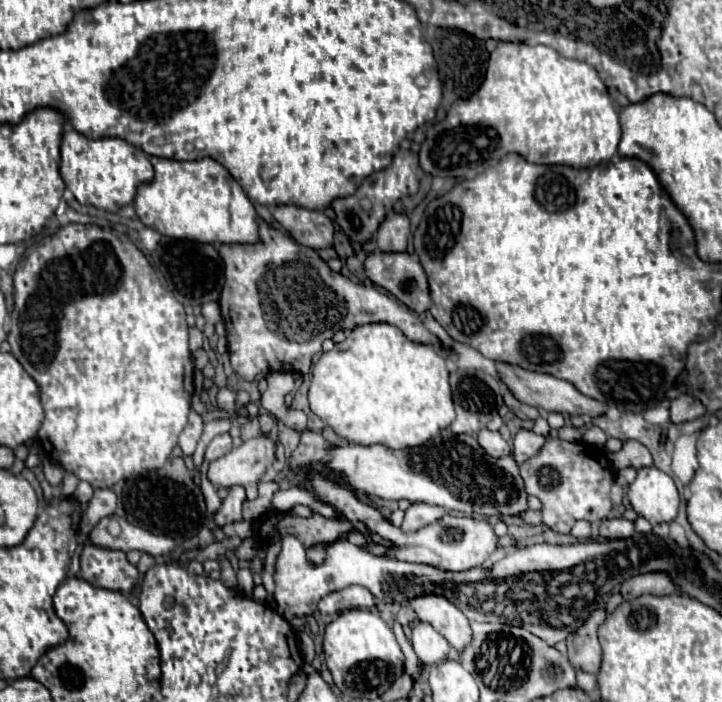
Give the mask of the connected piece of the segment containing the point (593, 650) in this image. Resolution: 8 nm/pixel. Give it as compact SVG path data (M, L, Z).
M597 609L591 617L567 637L567 657L575 669L597 673L601 665L601 647L597 641L597 629L605 621L605 609Z

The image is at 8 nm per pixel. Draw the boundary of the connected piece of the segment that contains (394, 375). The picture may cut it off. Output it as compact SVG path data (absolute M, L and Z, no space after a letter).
M371 323L347 331L345 341L323 353L313 367L309 405L333 431L359 445L387 445L391 449L417 447L449 427L455 419L455 409L449 389L449 371L445 359L427 343L407 339L395 325Z

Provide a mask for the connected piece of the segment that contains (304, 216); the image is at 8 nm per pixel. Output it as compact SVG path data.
M277 205L271 207L271 213L297 243L311 249L327 249L333 245L335 227L325 213L297 205Z

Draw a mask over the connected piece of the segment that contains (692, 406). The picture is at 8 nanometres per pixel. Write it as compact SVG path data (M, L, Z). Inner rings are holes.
M681 395L671 403L671 421L673 423L683 423L697 419L705 413L705 405L699 399L693 399L689 395Z

